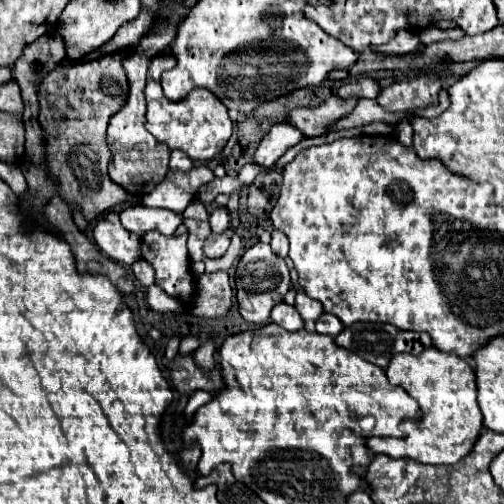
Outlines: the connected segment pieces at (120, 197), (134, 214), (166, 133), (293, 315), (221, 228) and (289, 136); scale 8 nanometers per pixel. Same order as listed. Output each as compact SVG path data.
M121 48L103 54L85 66L53 70L43 78L43 86L39 88L39 122L47 142L47 168L59 178L59 194L65 204L73 210L81 210L87 222L93 222L99 214L107 212L107 208L129 202L127 192L107 176L111 152L105 140L109 118L127 102L129 80L123 68L127 58L129 48Z
M133 204L121 210L121 224L137 236L143 236L149 230L159 230L163 236L171 236L181 222L183 218L179 214L171 214L171 210L147 208L143 204Z
M161 54L159 58L153 58L147 72L147 86L145 86L145 100L147 100L147 130L155 136L157 142L167 144L169 150L181 150L185 152L193 162L209 162L213 160L227 144L231 136L231 120L227 114L227 108L219 102L217 96L213 96L209 90L195 88L189 92L187 98L181 102L171 102L161 92L161 72L171 70L175 62L167 58L167 54Z
M285 302L275 306L275 310L271 310L271 322L279 324L281 328L285 328L289 332L295 332L295 330L303 328L303 320L301 320L299 312L293 306L285 304Z
M215 208L209 216L209 224L215 234L231 236L231 214L227 212L227 208Z
M289 122L275 124L269 130L269 134L261 140L261 144L259 144L257 152L255 152L255 162L265 166L265 168L271 168L273 162L287 152L287 148L293 148L295 144L303 142L305 138L307 136Z

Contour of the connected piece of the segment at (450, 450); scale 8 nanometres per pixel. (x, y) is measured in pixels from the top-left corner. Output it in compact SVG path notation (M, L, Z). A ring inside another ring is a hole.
M423 350L419 356L395 354L387 366L389 382L401 384L417 400L421 416L403 422L403 438L367 438L367 448L389 458L413 458L423 464L455 464L471 452L475 438L483 428L483 416L477 406L475 370L457 354L441 350Z

